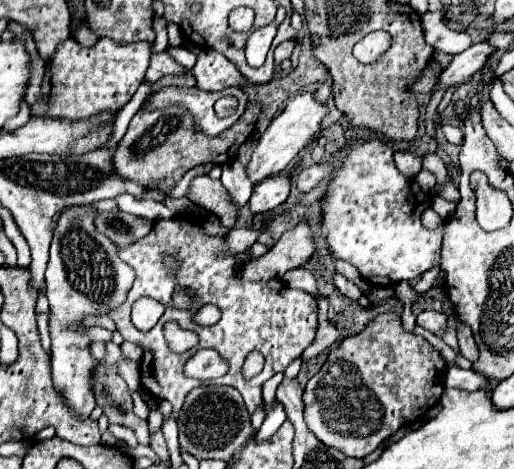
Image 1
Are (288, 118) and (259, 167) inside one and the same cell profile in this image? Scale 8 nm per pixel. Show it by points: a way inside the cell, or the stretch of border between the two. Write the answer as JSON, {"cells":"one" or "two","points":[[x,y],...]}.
{"cells":"one","points":[[280,145]]}

